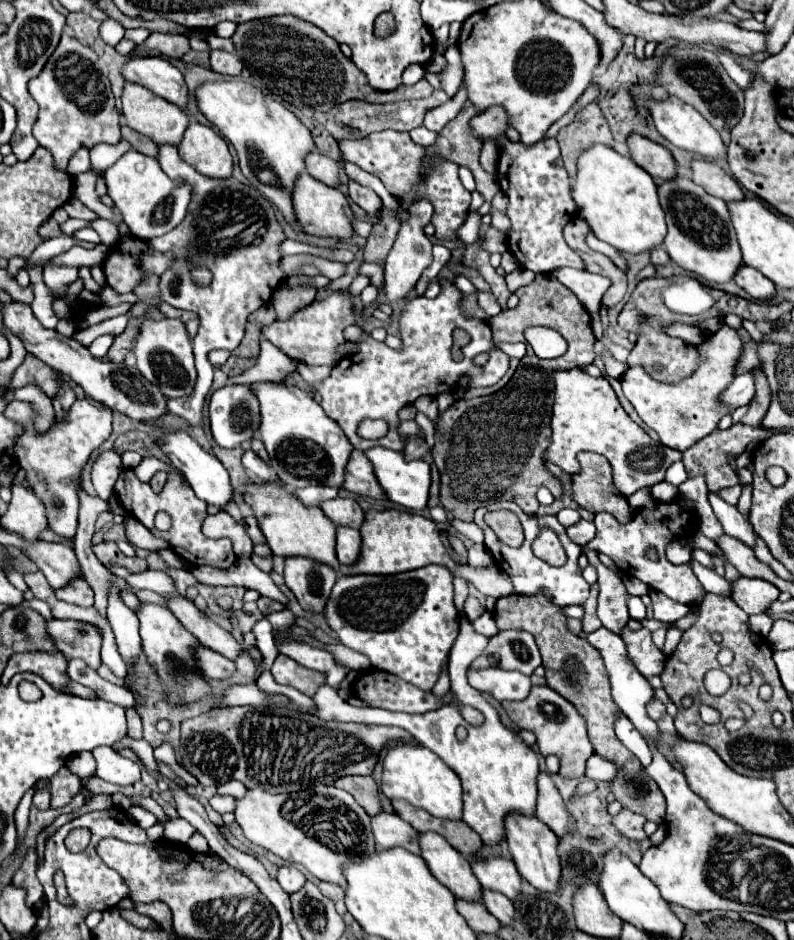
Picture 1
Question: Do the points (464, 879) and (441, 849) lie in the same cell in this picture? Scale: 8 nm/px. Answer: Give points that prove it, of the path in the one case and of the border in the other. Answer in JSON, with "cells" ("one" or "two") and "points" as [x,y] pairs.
{"cells":"one","points":[[451,864]]}

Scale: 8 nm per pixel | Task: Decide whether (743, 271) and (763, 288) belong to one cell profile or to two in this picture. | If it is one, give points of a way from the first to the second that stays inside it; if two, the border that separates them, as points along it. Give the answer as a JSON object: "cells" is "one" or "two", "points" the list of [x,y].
{"cells":"one","points":[[753,282]]}

